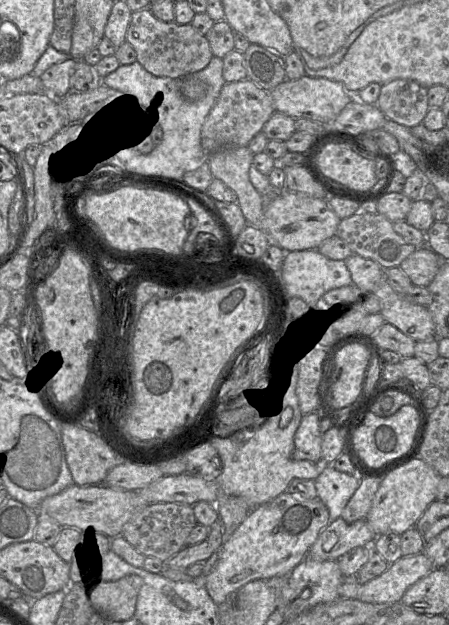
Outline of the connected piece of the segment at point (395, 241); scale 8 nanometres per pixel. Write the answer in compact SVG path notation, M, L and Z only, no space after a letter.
M357 212L340 220L336 235L343 239L352 253L377 262L383 269L399 267L417 247L395 232L393 223L379 213Z

